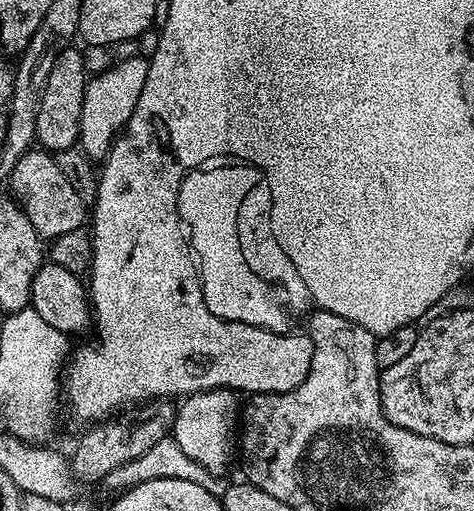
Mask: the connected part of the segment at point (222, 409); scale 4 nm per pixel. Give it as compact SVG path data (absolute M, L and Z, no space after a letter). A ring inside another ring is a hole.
M229 387L186 395L176 404L171 437L179 445L179 449L183 449L183 453L187 453L191 461L203 465L203 469L221 473L228 465L229 458L232 455L234 458L235 436L238 431L239 395Z

